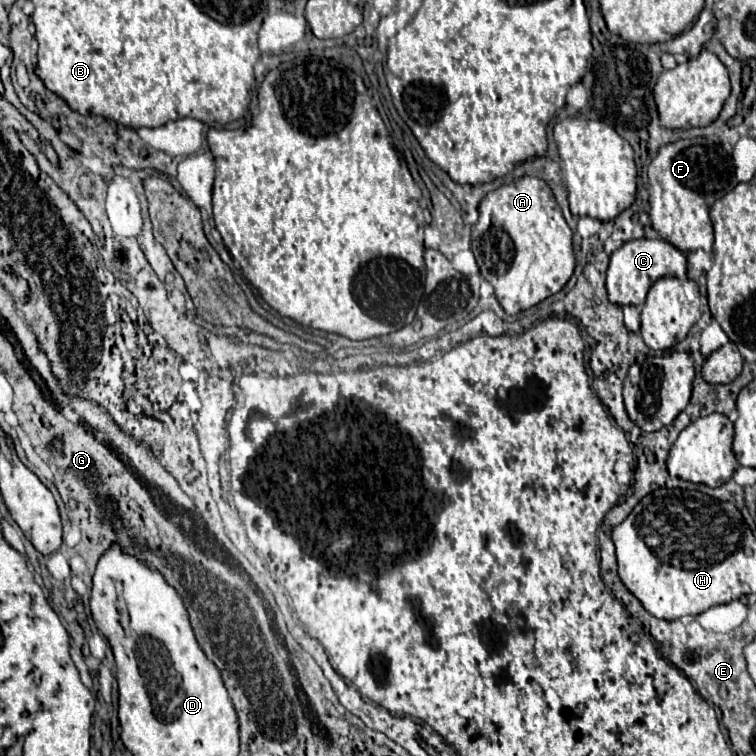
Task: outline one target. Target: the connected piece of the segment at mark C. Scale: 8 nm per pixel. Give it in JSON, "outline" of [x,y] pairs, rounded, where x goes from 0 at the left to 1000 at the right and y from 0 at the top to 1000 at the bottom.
{"outline":[[[876,315],[833,317],[825,325],[820,325],[807,341],[804,365],[802,365],[804,397],[817,405],[831,405],[831,402],[849,405],[860,378],[878,365],[894,365],[894,368],[907,365],[907,336]]]}

